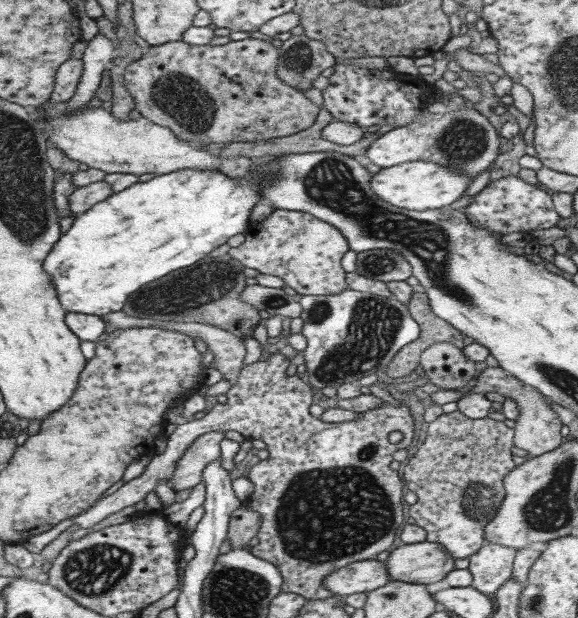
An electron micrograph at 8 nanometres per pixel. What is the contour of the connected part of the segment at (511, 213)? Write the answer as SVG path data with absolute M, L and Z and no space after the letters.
M508 175L490 181L479 193L471 197L471 203L462 209L475 227L505 235L509 232L526 232L550 229L562 218L554 209L551 193L544 187L528 184L518 176Z

